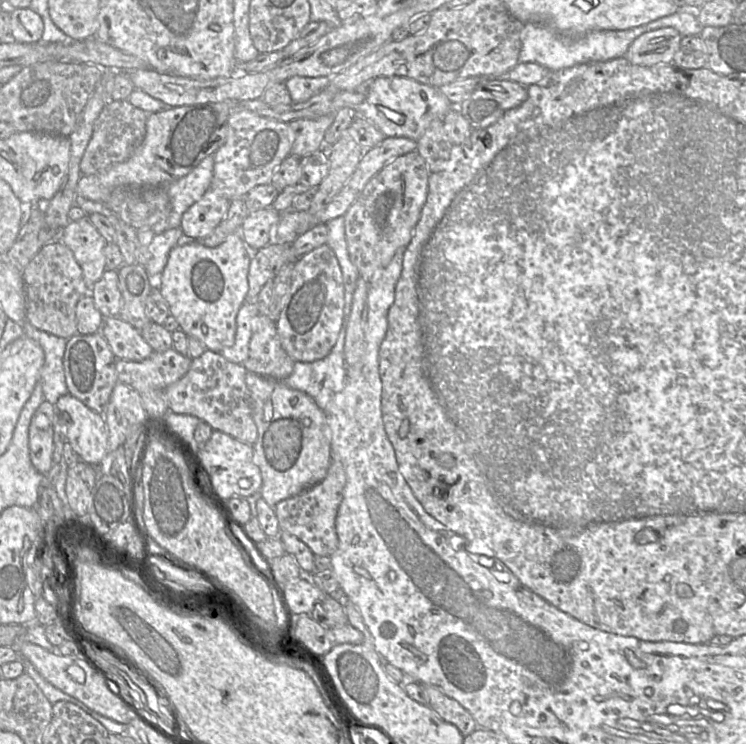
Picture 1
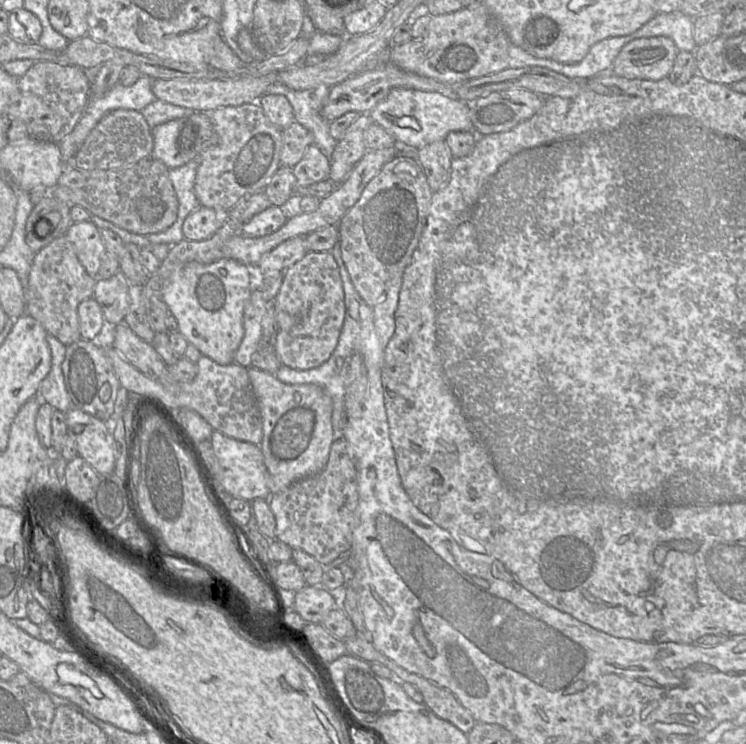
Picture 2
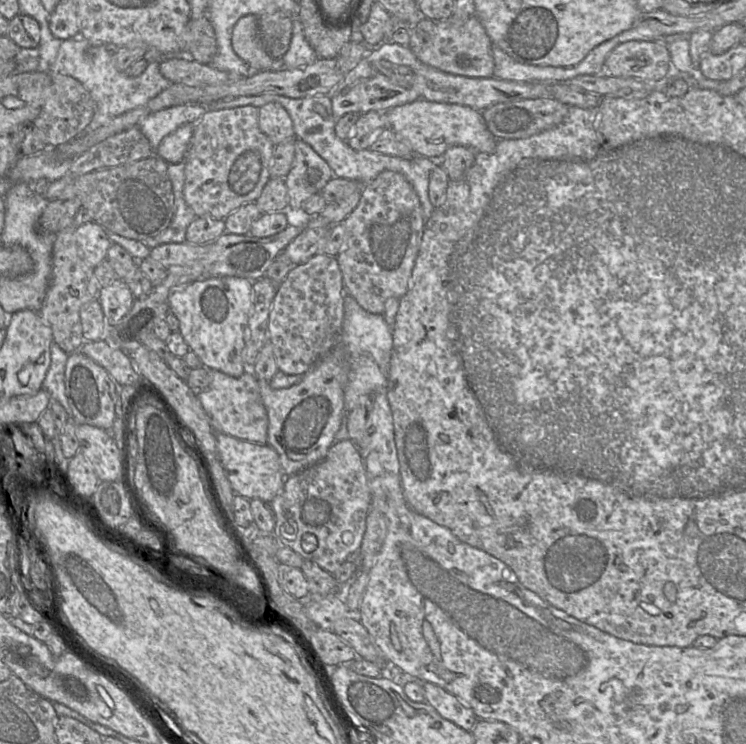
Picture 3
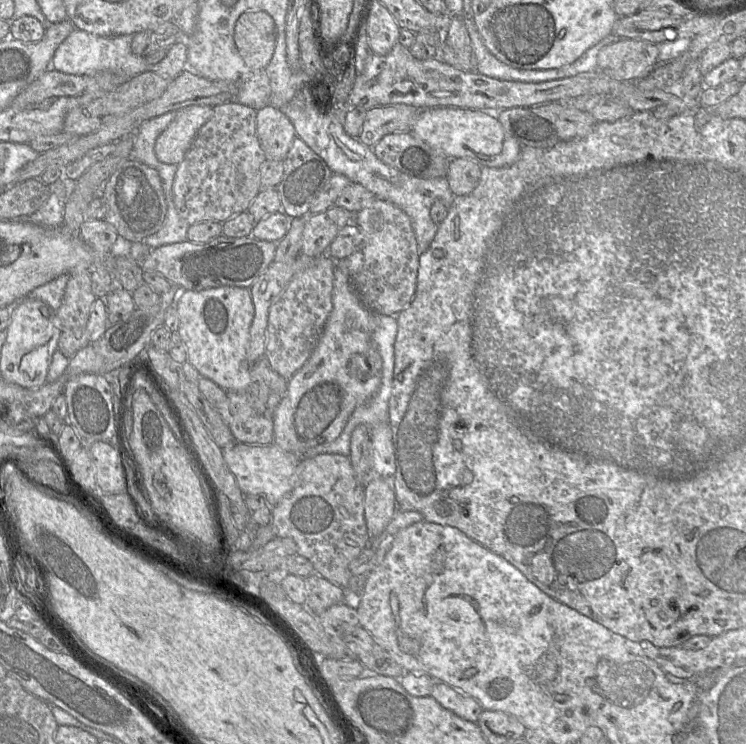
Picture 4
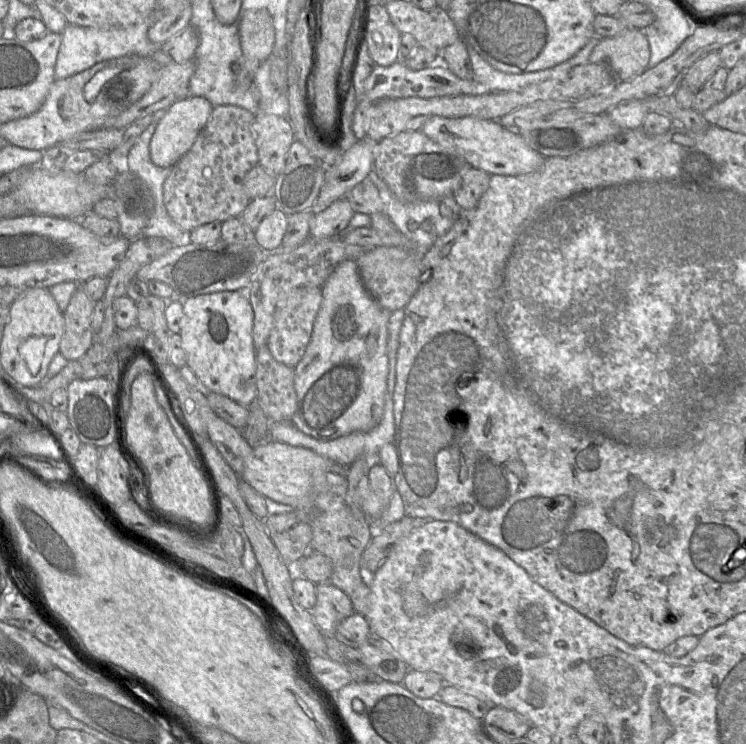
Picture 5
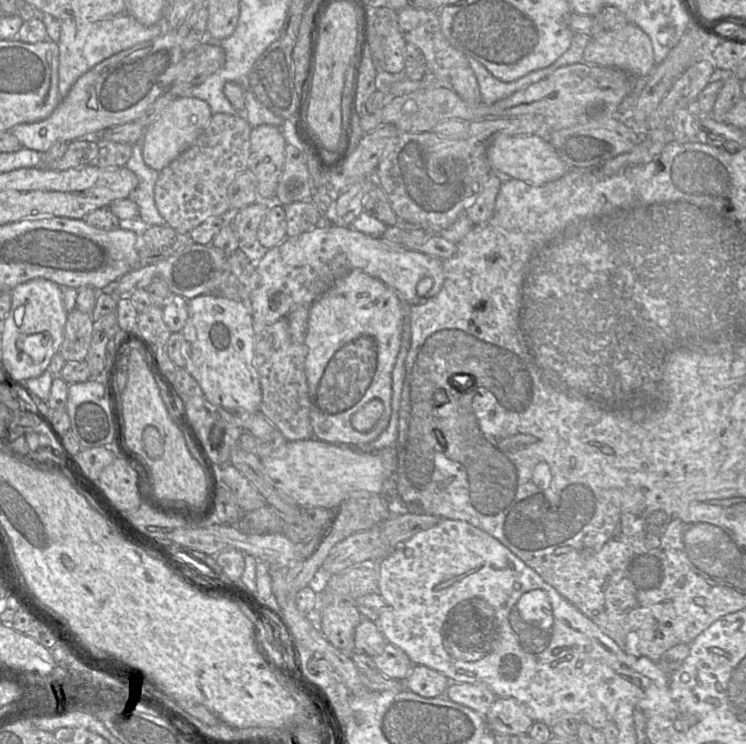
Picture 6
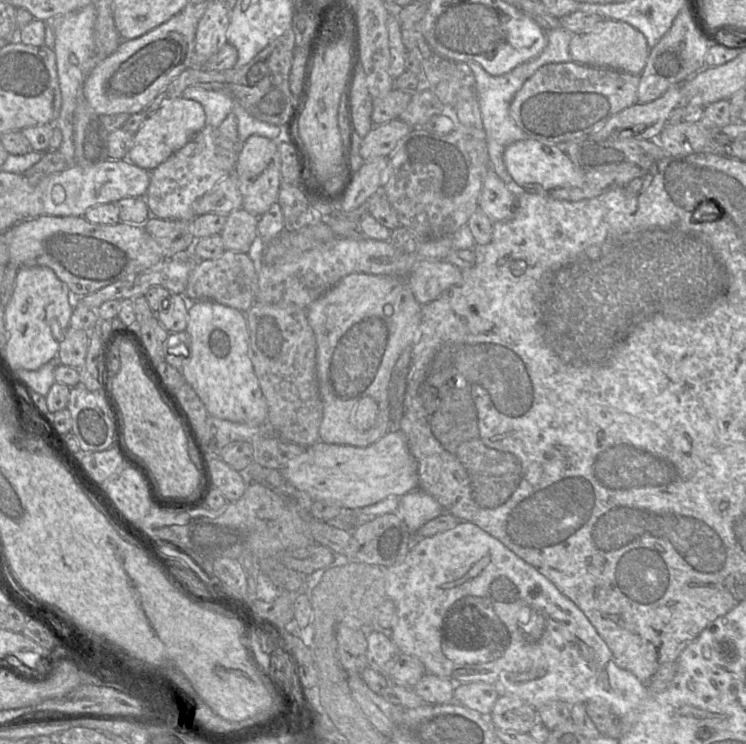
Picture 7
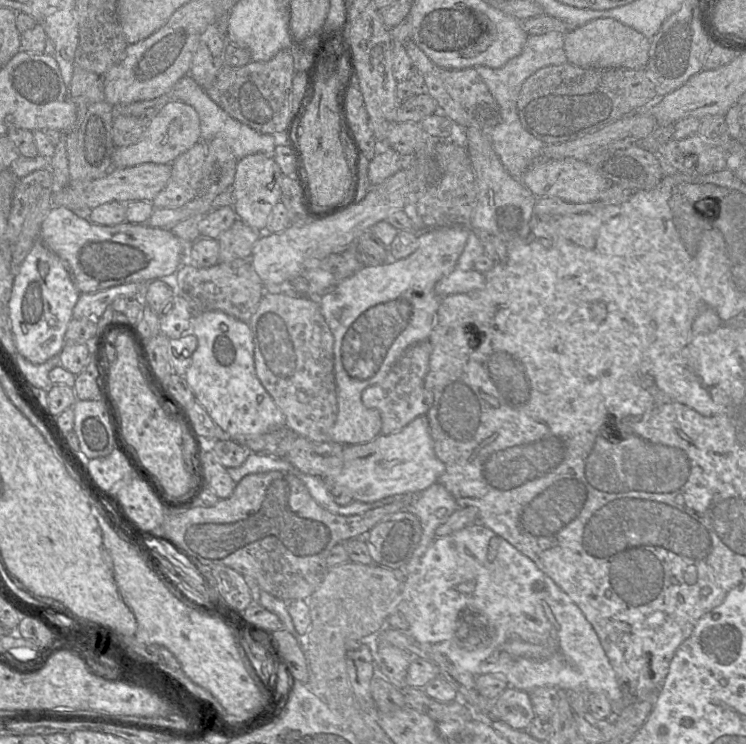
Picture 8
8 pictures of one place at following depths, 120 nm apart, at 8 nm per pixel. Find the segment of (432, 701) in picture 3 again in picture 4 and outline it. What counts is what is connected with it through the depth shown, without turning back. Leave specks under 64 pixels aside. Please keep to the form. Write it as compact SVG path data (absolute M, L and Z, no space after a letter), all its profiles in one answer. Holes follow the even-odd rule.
M435 682L431 696L442 707L469 722L477 722L483 711L482 706L476 699L444 682Z

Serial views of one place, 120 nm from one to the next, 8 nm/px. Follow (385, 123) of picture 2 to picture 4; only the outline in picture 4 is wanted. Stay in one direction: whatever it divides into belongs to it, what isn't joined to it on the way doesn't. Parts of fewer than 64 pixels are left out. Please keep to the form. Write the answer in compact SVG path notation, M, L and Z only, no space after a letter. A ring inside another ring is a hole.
M435 107L420 110L411 132L439 150L449 159L467 158L481 167L501 168L513 164L520 156L522 146L508 135L496 112L459 107Z

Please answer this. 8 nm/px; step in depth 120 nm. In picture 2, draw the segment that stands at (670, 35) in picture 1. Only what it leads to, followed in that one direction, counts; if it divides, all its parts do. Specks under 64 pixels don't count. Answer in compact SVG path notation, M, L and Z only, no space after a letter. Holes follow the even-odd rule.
M669 37L637 38L624 45L611 71L627 79L660 80L669 76L677 53Z

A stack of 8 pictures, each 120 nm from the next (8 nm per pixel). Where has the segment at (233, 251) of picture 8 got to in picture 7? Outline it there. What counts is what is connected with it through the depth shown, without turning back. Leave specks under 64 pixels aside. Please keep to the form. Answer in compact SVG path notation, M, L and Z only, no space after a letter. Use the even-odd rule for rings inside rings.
M242 208L227 215L220 233L225 251L248 253L258 236L258 219Z

